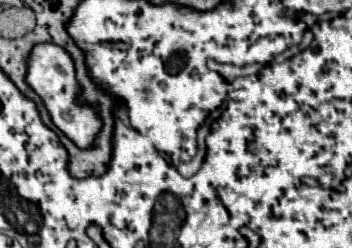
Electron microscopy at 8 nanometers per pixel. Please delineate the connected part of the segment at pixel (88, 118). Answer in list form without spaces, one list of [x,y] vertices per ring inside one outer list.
[[[35,44],[31,54],[29,54],[29,60],[27,60],[27,76],[25,76],[25,82],[35,90],[35,94],[43,100],[53,124],[69,138],[73,140],[79,148],[89,148],[95,134],[99,132],[101,128],[101,122],[95,114],[93,108],[89,106],[77,106],[73,100],[79,92],[79,86],[77,86],[77,80],[75,80],[75,68],[73,68],[73,60],[71,56],[55,46],[55,44]]]

